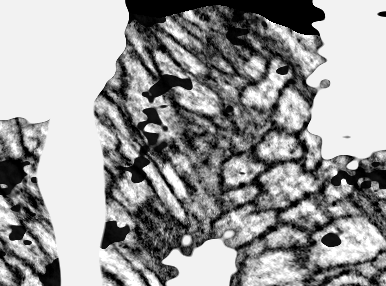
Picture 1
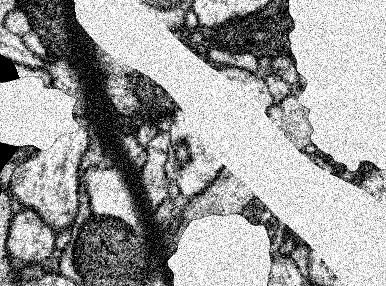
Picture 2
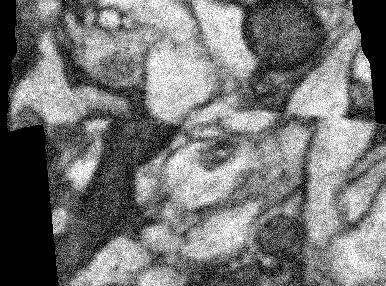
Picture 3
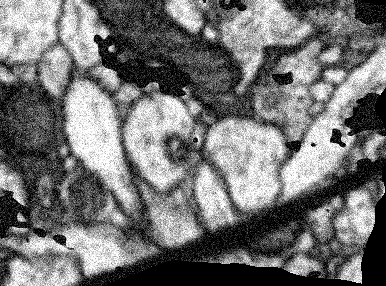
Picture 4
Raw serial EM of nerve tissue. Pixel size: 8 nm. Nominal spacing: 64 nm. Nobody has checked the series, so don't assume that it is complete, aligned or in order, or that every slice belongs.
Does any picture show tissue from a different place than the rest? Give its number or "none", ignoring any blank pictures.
1

